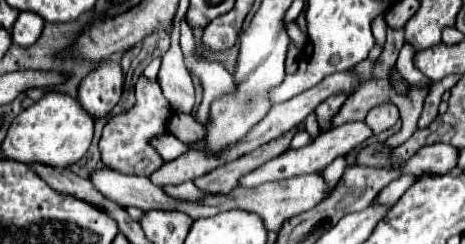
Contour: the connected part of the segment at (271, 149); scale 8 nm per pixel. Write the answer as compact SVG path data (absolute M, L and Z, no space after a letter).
M305 123L295 125L293 129L289 129L287 133L283 133L281 137L257 147L255 151L251 151L249 155L243 155L227 165L221 165L219 169L213 169L211 173L199 177L199 181L195 181L195 185L199 189L211 191L211 193L229 193L231 189L235 189L235 181L243 175L249 173L249 169L263 165L263 161L269 161L271 157L277 157L279 153L289 149L289 143L293 139L295 133L305 131Z

